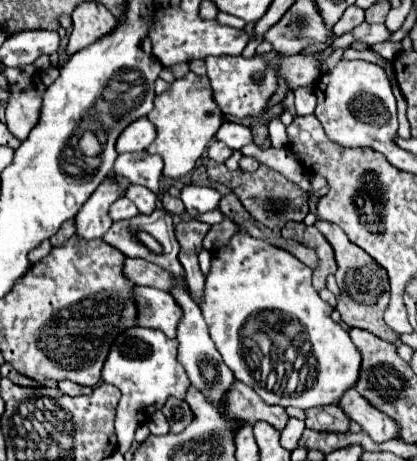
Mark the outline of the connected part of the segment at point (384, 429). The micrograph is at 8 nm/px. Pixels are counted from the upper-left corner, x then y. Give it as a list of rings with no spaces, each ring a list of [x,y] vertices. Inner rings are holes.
[[[349,388],[341,396],[339,408],[351,420],[355,420],[375,442],[385,442],[385,440],[397,438],[397,432],[399,432],[397,422],[391,420],[389,416],[385,416],[383,412],[379,412],[377,408],[373,408],[355,388]]]

